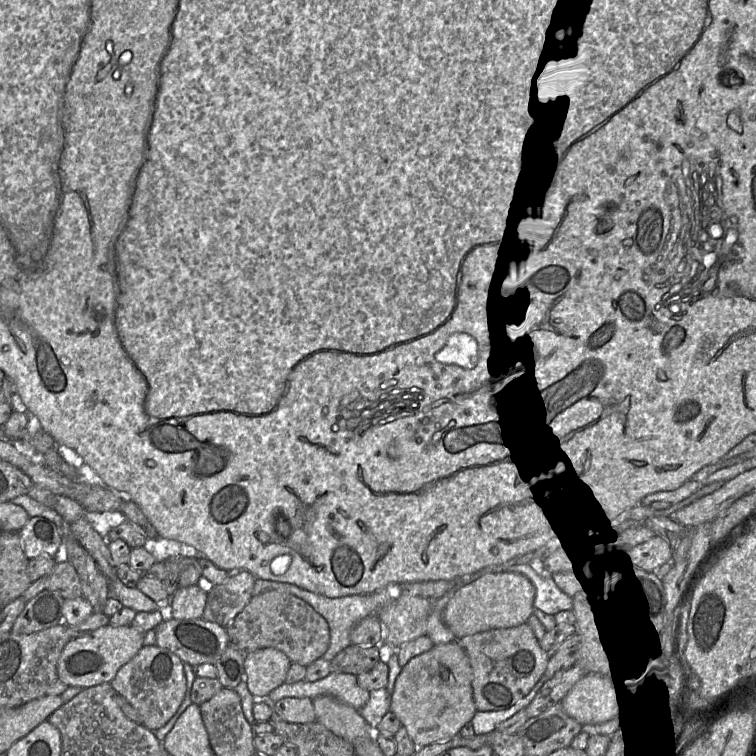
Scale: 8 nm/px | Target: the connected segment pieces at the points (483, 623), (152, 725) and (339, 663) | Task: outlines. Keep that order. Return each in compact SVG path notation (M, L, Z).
M519 572L483 574L455 590L446 604L444 622L457 639L490 629L517 626L527 622L533 613L535 590L530 578Z
M143 646L118 670L110 684L138 711L142 725L156 731L173 717L184 700L187 680L183 664L176 654L165 648Z
M350 644L340 651L331 661L334 672L358 675L371 670L380 661L378 645L360 646Z

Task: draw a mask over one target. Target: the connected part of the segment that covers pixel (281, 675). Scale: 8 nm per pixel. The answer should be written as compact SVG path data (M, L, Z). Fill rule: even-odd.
M263 648L246 654L245 676L250 693L265 697L286 681L291 661L276 648Z

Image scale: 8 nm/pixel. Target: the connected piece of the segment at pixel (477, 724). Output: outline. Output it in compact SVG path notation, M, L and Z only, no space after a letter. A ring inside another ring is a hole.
M540 677L528 695L506 709L497 711L477 710L471 720L475 734L487 734L495 730L501 722L510 718L520 710L525 709L545 682L546 677Z

